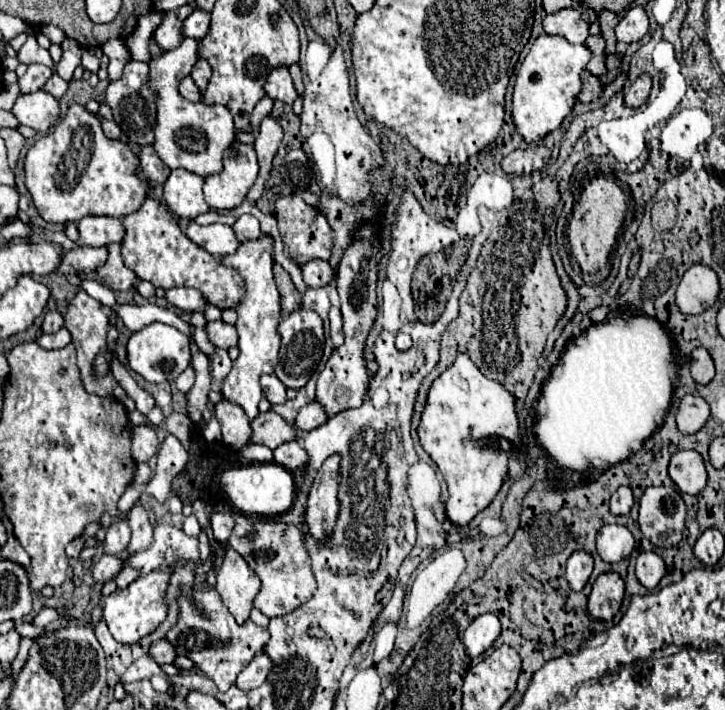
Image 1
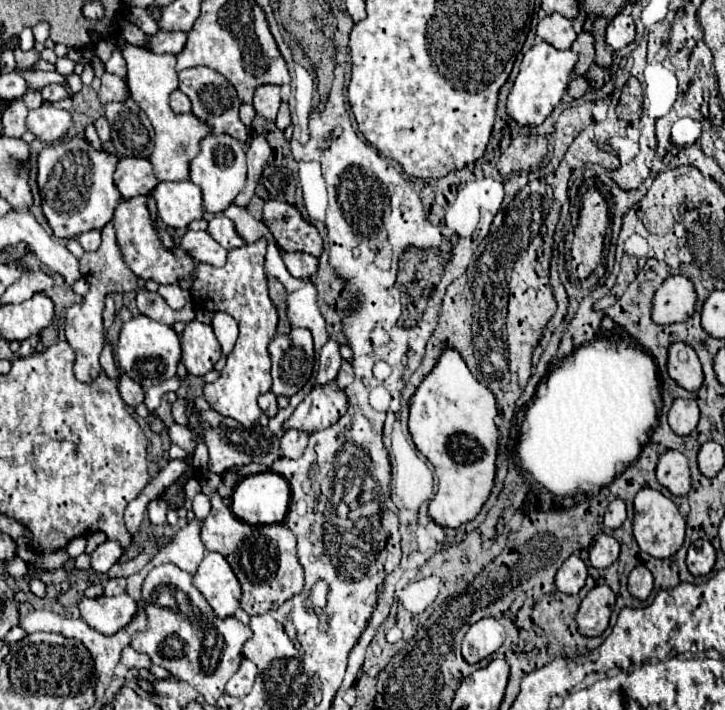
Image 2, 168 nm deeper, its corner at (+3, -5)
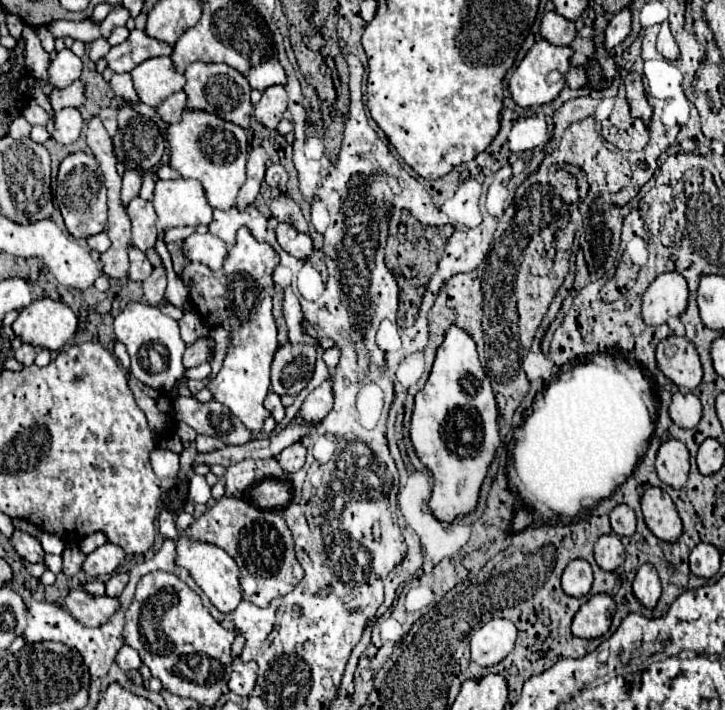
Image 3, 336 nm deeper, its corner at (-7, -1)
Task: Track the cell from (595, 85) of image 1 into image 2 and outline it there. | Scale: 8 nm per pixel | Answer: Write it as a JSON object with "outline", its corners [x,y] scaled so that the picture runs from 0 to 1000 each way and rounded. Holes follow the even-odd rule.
{"outline":[[[789,107],[789,110],[786,110],[786,118],[783,118],[783,132],[786,132],[789,138],[800,138],[800,135],[806,135],[806,130],[808,130],[811,124],[814,124],[814,121],[811,121],[811,115],[808,115],[806,107]]]}

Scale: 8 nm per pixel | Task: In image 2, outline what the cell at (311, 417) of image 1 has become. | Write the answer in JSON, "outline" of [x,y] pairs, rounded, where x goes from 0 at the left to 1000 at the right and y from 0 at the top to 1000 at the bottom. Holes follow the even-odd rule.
{"outline":[[[394,606],[386,620],[386,642],[408,648],[417,642],[422,625],[425,625],[425,611],[414,606]]]}

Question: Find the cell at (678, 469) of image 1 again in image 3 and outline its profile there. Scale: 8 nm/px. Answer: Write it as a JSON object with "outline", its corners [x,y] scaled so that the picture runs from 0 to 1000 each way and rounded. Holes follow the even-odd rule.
{"outline":[[[921,620],[910,628],[905,642],[905,665],[908,673],[927,687],[938,690],[949,679],[952,665],[952,637],[943,623],[938,620]]]}

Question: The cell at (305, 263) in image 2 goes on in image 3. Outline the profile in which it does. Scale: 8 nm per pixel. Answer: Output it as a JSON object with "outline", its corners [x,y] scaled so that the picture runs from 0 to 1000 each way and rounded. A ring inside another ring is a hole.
{"outline":[[[383,315],[381,321],[381,335],[383,335],[383,344],[397,355],[403,358],[406,363],[411,366],[422,366],[430,361],[430,338],[428,332],[411,327],[406,318],[400,315]]]}

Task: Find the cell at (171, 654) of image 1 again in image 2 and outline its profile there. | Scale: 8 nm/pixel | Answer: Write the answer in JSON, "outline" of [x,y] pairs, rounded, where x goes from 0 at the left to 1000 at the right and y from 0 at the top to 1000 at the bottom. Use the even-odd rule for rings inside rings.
{"outline":[[[174,910],[168,915],[168,924],[166,924],[166,935],[177,938],[177,941],[207,941],[207,932],[204,927],[199,927],[199,921],[182,915],[179,910]]]}

